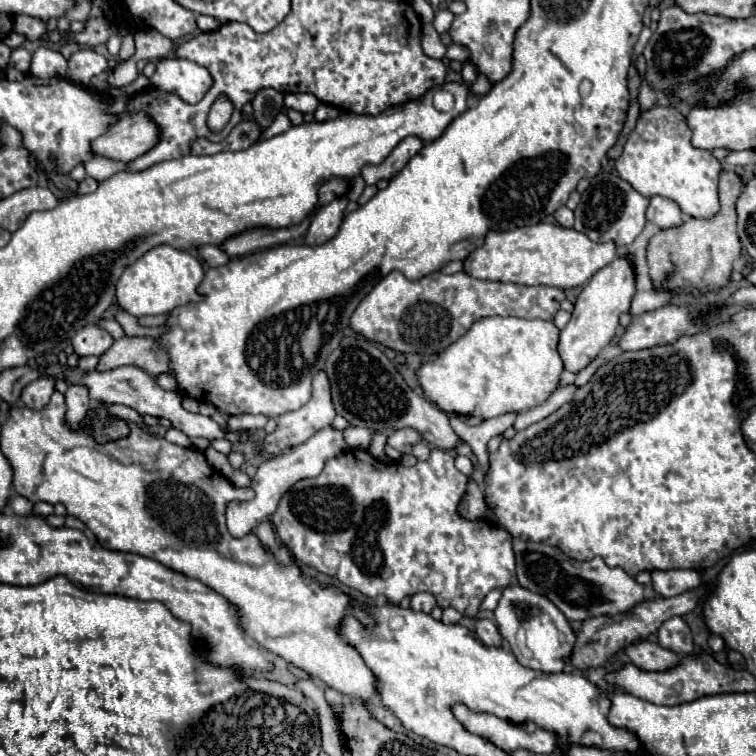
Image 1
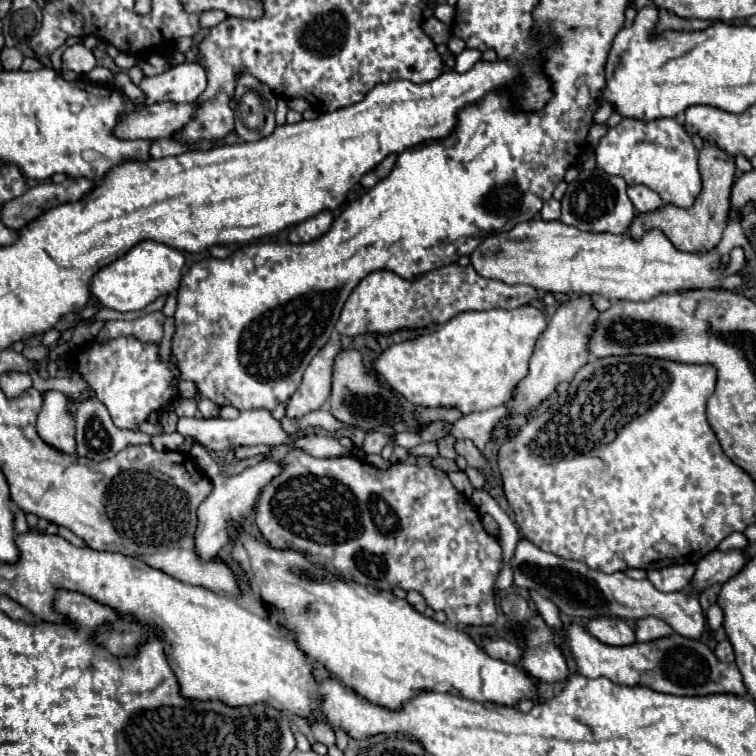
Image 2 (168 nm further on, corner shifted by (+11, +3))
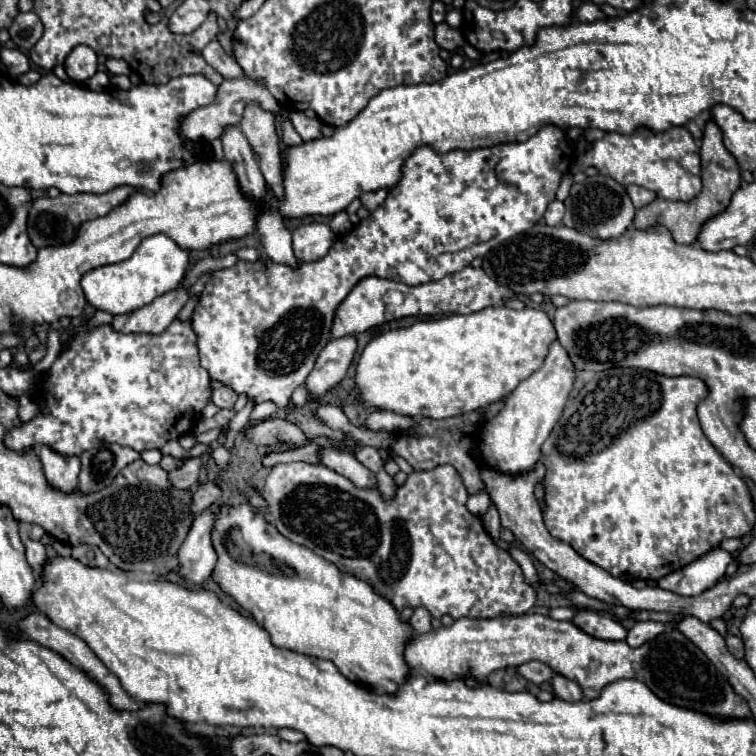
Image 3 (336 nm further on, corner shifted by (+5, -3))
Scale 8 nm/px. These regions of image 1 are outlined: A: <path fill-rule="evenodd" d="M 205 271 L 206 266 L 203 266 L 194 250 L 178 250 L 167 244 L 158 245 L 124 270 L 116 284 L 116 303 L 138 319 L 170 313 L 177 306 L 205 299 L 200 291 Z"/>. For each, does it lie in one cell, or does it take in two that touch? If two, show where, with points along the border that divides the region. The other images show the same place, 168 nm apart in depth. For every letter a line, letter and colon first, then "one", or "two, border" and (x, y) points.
A: one

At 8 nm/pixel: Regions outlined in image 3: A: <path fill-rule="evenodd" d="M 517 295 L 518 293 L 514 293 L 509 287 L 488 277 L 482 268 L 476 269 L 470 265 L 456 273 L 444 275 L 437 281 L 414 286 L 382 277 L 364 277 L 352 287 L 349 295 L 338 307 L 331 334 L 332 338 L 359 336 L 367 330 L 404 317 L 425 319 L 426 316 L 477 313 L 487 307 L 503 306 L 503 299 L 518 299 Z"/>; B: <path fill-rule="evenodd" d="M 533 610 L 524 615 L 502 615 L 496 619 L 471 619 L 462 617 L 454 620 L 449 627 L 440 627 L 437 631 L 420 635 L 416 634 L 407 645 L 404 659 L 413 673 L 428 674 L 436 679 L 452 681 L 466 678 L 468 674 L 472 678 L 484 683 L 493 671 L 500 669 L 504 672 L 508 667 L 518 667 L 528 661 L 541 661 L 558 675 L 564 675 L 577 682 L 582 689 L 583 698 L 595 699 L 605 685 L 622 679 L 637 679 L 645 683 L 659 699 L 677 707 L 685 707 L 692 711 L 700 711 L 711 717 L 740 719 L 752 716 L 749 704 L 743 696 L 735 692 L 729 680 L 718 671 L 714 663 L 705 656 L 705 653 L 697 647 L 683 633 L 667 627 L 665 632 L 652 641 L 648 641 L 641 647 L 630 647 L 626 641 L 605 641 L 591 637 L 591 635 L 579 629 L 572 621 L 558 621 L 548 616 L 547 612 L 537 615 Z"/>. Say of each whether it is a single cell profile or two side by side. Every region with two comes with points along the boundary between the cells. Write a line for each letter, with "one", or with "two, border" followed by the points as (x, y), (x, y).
A: one
B: one

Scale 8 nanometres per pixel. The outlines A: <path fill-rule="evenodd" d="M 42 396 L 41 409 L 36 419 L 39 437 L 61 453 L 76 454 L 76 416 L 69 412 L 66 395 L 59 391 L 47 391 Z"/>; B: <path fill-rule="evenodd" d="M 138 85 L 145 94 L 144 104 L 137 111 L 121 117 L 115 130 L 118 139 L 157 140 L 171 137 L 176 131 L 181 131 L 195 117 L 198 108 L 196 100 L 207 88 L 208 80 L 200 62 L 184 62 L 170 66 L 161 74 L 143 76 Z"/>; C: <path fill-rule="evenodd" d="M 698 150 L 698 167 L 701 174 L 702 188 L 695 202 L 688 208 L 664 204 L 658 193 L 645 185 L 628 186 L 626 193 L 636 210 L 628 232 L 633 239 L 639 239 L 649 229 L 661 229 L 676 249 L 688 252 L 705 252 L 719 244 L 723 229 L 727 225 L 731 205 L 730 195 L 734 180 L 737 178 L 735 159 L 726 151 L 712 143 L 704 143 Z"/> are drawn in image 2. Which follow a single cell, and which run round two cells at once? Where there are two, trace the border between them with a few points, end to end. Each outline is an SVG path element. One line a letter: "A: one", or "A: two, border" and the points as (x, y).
A: one
B: two, border (195, 102), (179, 103), (164, 101), (142, 106)
C: two, border (664, 204), (646, 212), (636, 212)

